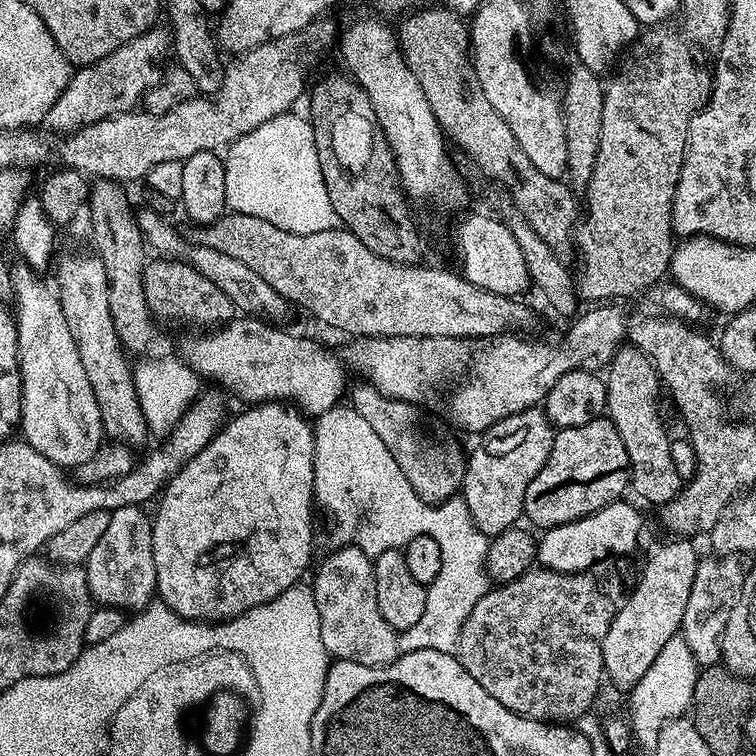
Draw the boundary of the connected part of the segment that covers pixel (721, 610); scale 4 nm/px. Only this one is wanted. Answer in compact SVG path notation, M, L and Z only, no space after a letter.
M725 556L723 558L701 559L694 570L694 586L690 586L690 598L686 601L686 614L682 614L680 632L684 637L686 646L694 654L697 665L701 669L711 668L721 663L720 639L726 630L726 622L730 622L730 614L742 594L744 577L746 575L746 564L740 556Z

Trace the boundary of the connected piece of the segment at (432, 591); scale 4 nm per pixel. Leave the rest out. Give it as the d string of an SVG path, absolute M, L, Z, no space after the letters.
M339 404L315 417L314 492L313 499L326 510L328 524L364 524L368 536L392 536L400 540L402 550L413 538L430 537L441 547L441 572L434 582L427 585L425 613L408 631L398 634L400 652L438 650L455 653L459 649L461 630L467 618L492 586L491 576L485 566L489 537L478 530L463 497L455 496L439 504L428 504L416 494L406 480L400 466L383 444L373 427L350 404Z

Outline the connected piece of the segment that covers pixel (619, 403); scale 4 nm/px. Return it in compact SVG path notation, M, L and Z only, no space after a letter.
M628 342L620 347L614 354L612 363L606 369L606 383L608 386L608 406L606 409L607 419L620 434L622 434L622 444L626 446L628 454L628 467L630 469L630 488L637 492L644 500L649 500L655 506L669 504L672 499L680 493L682 481L678 470L674 466L674 458L670 456L672 440L668 432L664 429L664 420L660 417L660 392L662 396L662 381L656 367L650 362L647 354Z

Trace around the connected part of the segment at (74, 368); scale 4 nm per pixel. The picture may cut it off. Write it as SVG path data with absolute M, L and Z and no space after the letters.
M16 262L11 265L14 315L18 330L18 354L20 355L20 427L23 439L29 441L38 454L46 454L52 462L65 470L74 470L82 462L94 458L105 439L102 418L98 410L98 398L94 398L94 386L86 378L82 358L78 358L78 346L70 335L66 314L62 314L60 297L51 287L43 284L41 277L29 264Z

